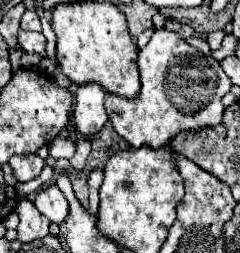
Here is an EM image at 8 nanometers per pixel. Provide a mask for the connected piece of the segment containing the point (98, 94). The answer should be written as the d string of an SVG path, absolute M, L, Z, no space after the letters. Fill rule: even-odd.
M86 83L76 87L76 105L72 117L76 131L82 135L96 135L108 115L104 111L104 89L98 83Z

